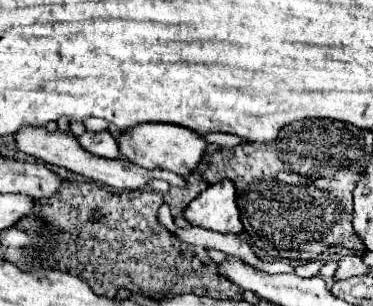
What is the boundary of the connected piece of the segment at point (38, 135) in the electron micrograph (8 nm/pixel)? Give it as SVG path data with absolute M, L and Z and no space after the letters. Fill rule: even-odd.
M20 129L20 133L16 133L16 147L20 151L24 151L26 155L32 155L32 157L42 159L46 163L52 163L56 167L64 167L72 173L84 175L86 179L108 185L112 189L122 189L122 191L144 189L152 179L164 179L164 181L168 181L170 185L176 185L176 187L188 185L184 177L180 177L176 173L170 173L170 171L148 171L148 169L138 167L136 163L132 163L128 159L104 159L104 157L98 157L98 155L92 155L86 149L80 147L80 143L76 141L74 135L62 133L62 131L50 133L46 129Z

